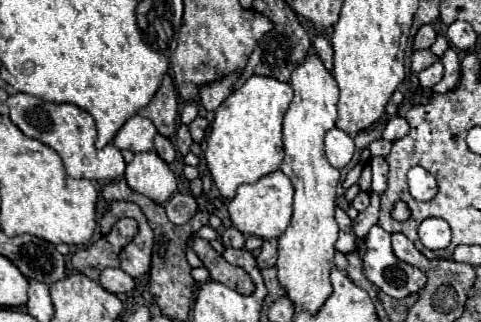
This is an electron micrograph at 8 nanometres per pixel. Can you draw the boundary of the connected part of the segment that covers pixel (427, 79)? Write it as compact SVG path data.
M436 61L434 65L430 65L428 69L424 69L422 73L418 73L418 79L422 83L422 87L432 87L436 85L444 75L444 67L442 67L442 61Z

